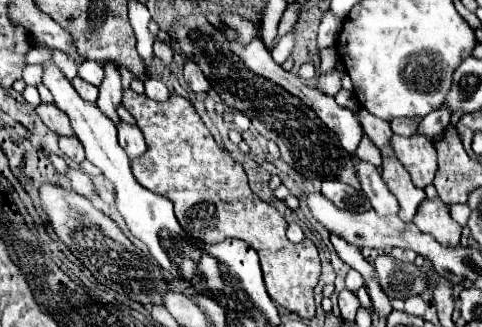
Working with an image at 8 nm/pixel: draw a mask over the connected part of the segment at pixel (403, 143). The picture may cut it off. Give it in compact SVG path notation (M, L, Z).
M393 136L391 146L399 158L399 162L405 166L405 170L411 174L411 180L415 186L425 188L433 182L433 176L437 172L437 152L433 148L433 142L425 136Z

